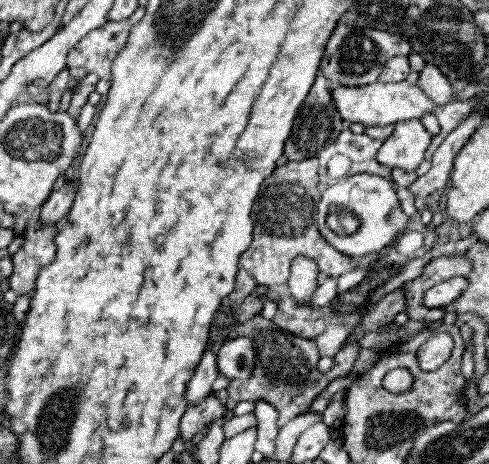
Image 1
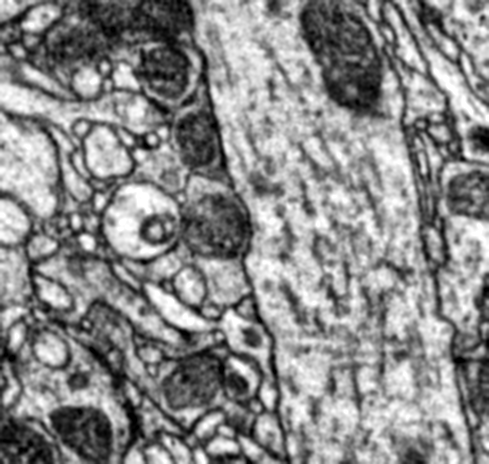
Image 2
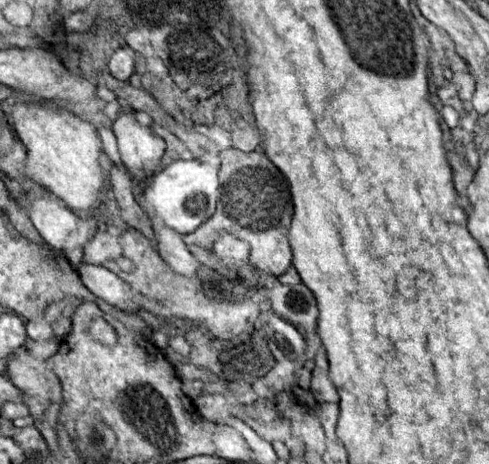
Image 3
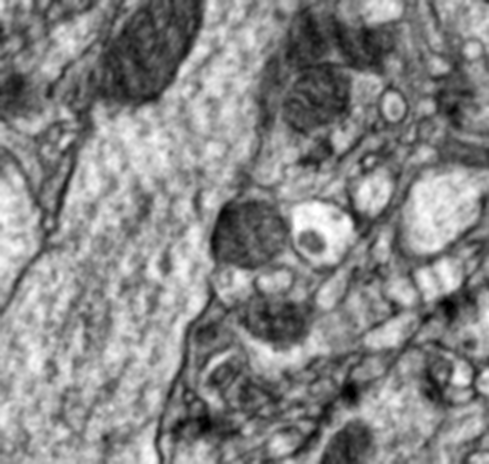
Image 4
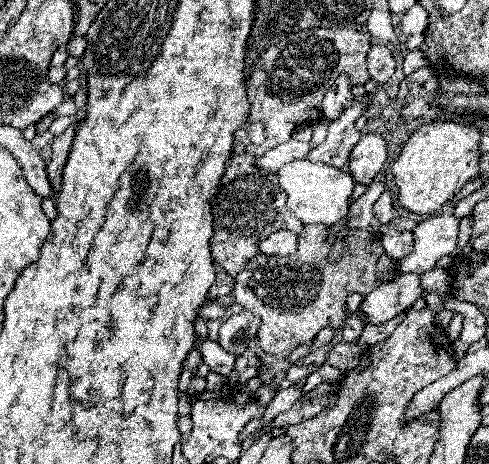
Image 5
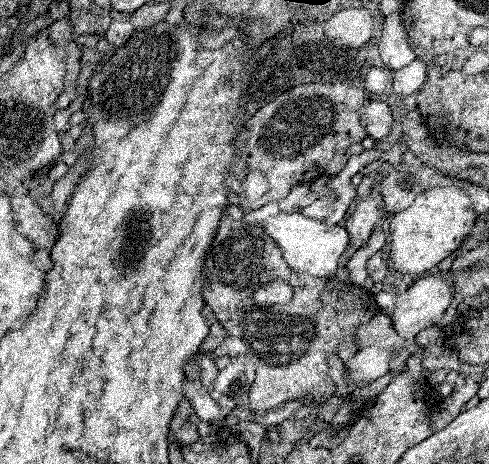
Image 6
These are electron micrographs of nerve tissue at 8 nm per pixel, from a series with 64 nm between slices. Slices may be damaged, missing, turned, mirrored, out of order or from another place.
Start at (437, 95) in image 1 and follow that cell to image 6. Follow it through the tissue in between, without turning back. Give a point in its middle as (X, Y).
(376, 116)

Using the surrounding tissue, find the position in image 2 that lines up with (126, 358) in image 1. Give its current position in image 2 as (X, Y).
(351, 397)

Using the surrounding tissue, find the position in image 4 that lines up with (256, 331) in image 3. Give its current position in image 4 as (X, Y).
(245, 366)

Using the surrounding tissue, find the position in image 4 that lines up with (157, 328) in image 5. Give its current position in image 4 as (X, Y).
(146, 350)

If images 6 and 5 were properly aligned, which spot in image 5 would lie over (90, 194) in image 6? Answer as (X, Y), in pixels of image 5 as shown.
(92, 145)

